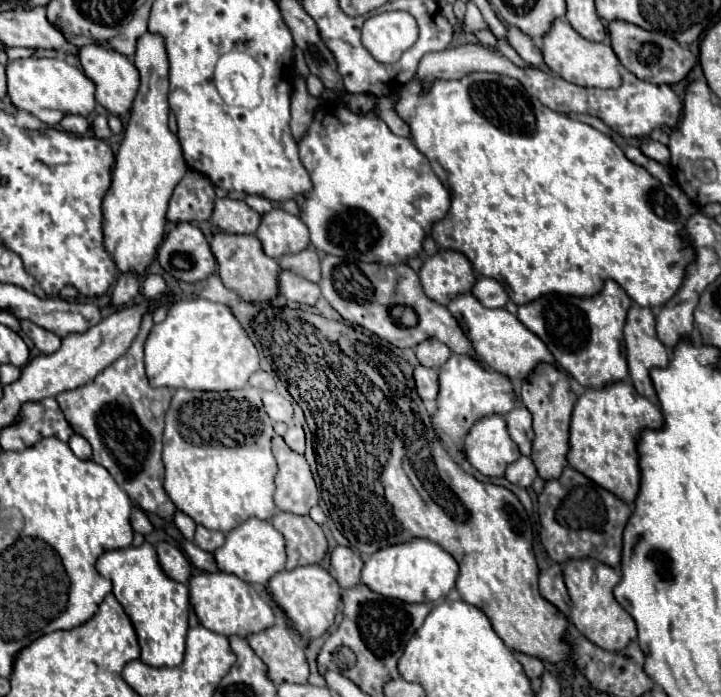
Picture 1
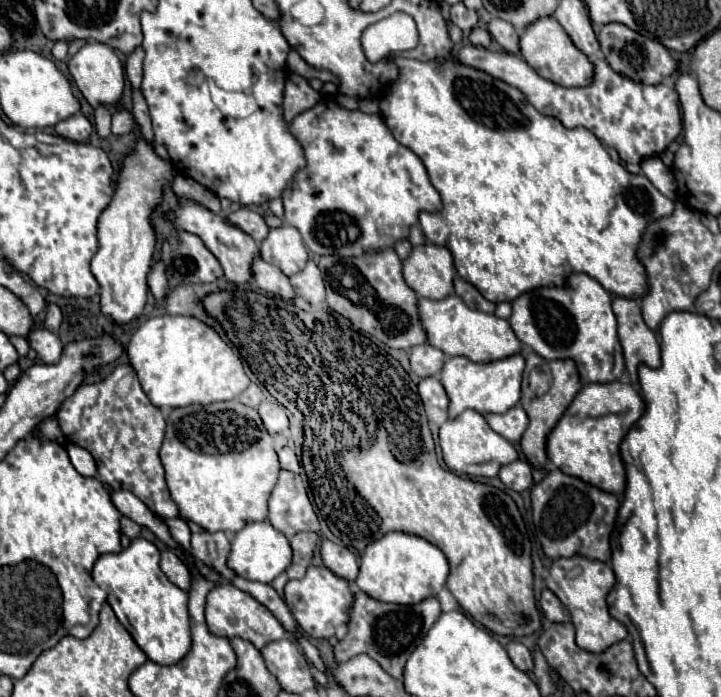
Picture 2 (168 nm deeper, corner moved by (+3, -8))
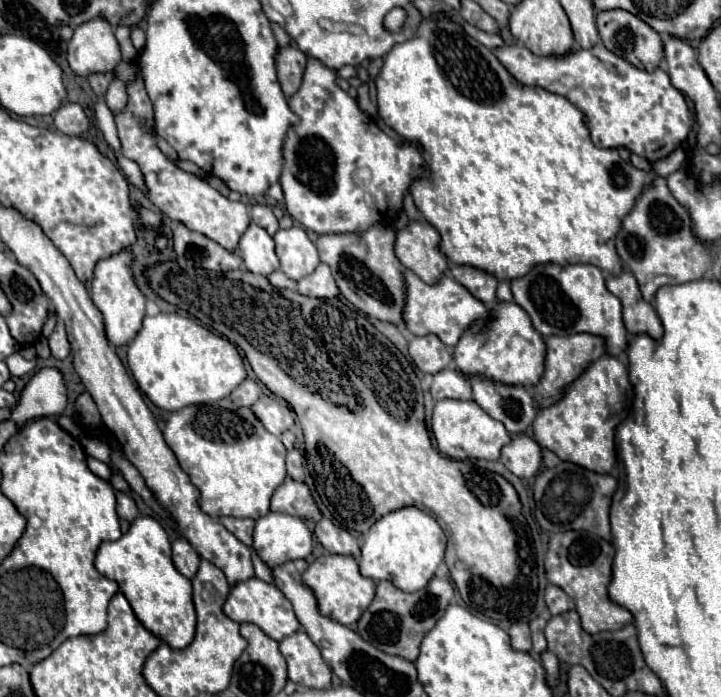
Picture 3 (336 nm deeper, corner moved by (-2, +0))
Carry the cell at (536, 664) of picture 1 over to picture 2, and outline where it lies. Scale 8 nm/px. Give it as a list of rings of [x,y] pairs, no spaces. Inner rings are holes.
[[[512,640],[512,642],[506,646],[506,652],[508,652],[510,660],[514,662],[514,666],[518,666],[518,670],[522,670],[522,672],[532,672],[532,670],[534,670],[532,654],[530,654],[530,650],[528,650],[524,644]]]

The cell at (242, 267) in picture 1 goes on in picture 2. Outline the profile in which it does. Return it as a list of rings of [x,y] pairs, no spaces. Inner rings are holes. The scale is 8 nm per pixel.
[[[180,198],[178,210],[170,218],[180,228],[184,228],[186,232],[196,234],[198,238],[202,238],[204,246],[218,258],[218,262],[220,262],[220,266],[224,270],[224,278],[228,282],[234,282],[234,284],[248,284],[250,282],[250,262],[260,256],[260,250],[258,250],[258,244],[246,232],[242,232],[240,228],[228,224],[226,218],[210,212],[208,208],[196,204],[196,202],[184,200],[184,198]]]

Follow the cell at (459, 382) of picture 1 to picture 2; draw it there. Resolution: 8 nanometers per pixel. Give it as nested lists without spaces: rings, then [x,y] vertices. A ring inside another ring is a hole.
[[[520,354],[488,364],[476,364],[464,356],[448,358],[440,372],[440,382],[450,400],[448,418],[458,418],[458,414],[462,414],[468,408],[480,412],[482,416],[492,412],[504,414],[506,410],[510,410],[510,406],[516,406],[520,400],[522,370],[524,370],[524,358]]]

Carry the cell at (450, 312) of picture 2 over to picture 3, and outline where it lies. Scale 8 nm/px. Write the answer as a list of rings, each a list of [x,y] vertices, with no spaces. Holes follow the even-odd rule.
[[[403,268],[403,278],[405,278],[403,324],[415,336],[435,334],[443,344],[455,346],[467,326],[471,326],[475,320],[489,316],[487,306],[473,298],[471,292],[465,286],[459,286],[459,282],[455,282],[449,274],[443,274],[435,284],[425,284],[411,270]]]

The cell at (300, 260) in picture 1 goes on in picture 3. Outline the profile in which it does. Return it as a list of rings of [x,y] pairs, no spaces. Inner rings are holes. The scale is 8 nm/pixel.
[[[319,264],[313,274],[299,280],[297,290],[299,290],[299,294],[311,296],[311,298],[335,298],[335,296],[339,296],[339,288],[337,288],[327,264]]]

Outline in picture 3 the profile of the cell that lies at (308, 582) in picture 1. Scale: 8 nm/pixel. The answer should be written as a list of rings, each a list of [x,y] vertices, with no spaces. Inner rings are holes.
[[[341,554],[319,556],[305,570],[303,582],[315,592],[321,614],[325,614],[325,616],[329,616],[329,618],[333,618],[345,626],[355,624],[361,618],[361,614],[369,608],[369,604],[375,596],[375,586],[377,586],[375,580],[361,576],[359,564],[353,556],[341,556]]]

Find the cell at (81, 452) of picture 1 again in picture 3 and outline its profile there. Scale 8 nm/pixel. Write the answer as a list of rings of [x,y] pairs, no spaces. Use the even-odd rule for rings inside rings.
[[[87,458],[87,464],[89,464],[89,470],[95,474],[95,476],[99,476],[99,478],[103,478],[103,480],[111,480],[111,468],[109,468],[109,464],[105,464],[105,462],[101,462],[101,460],[95,460],[95,458]]]

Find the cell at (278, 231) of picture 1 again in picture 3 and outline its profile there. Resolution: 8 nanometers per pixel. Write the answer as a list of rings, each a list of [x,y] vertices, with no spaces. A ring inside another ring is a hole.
[[[293,226],[289,230],[279,230],[275,236],[275,252],[281,262],[281,272],[285,272],[291,280],[299,282],[299,278],[305,278],[315,270],[319,264],[317,248],[307,238],[305,230],[299,226]]]

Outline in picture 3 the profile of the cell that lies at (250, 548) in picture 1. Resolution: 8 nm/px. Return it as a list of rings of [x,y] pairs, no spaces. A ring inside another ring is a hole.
[[[269,512],[255,524],[253,546],[267,566],[307,558],[313,550],[313,532],[301,518]]]

